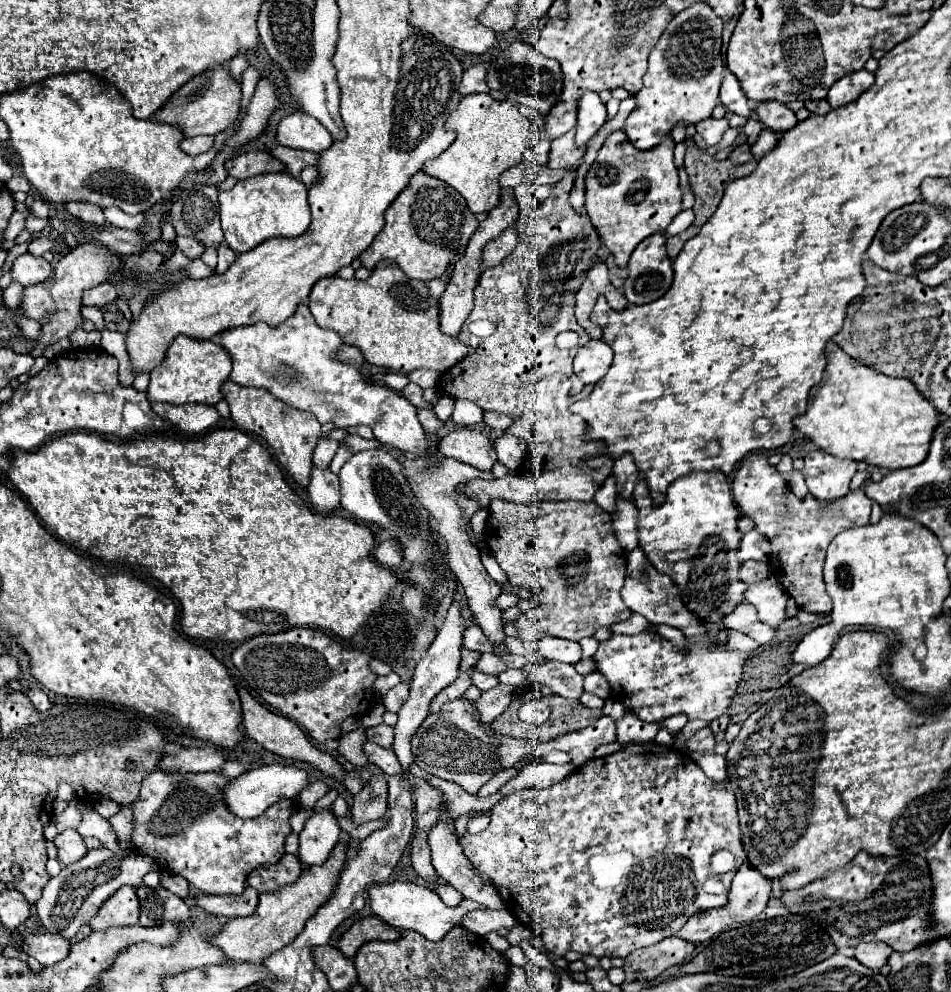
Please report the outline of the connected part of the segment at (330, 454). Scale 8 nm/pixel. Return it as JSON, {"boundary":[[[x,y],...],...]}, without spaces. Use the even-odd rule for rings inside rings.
{"boundary":[[[321,437],[317,447],[315,447],[315,453],[313,453],[313,465],[327,469],[329,463],[333,461],[335,453],[337,453],[337,447],[339,447],[339,441],[331,441],[331,439]]]}

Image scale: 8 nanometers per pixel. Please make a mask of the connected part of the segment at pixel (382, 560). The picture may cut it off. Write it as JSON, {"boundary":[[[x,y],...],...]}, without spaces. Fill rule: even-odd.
{"boundary":[[[387,539],[387,541],[383,541],[377,549],[375,549],[375,559],[377,559],[377,563],[379,565],[387,565],[389,569],[397,569],[401,563],[403,563],[403,557],[401,557],[401,553],[399,553],[399,549],[397,549],[397,545],[391,541],[391,539]]]}

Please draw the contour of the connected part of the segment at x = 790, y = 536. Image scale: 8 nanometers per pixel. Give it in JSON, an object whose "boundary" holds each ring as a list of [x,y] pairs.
{"boundary":[[[751,453],[751,457],[747,457],[747,461],[743,461],[743,465],[739,465],[739,469],[735,471],[733,477],[733,497],[735,503],[739,505],[739,509],[743,511],[743,515],[751,517],[755,521],[755,529],[769,537],[769,559],[753,559],[766,562],[775,567],[771,568],[776,574],[778,581],[783,583],[783,587],[787,589],[787,593],[795,599],[797,607],[809,613],[829,613],[831,611],[831,597],[825,591],[825,583],[823,583],[823,561],[825,561],[825,553],[829,543],[843,531],[843,529],[853,529],[855,525],[869,525],[869,515],[871,515],[871,499],[867,499],[867,495],[863,493],[863,489],[851,491],[847,497],[843,497],[843,501],[835,501],[835,505],[819,505],[819,501],[815,501],[815,497],[807,495],[807,499],[797,499],[791,489],[787,487],[783,475],[771,467],[767,463],[767,457],[763,453]]]}

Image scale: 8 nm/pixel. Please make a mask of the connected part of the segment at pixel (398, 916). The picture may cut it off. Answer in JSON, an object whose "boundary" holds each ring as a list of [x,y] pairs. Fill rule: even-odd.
{"boundary":[[[385,883],[385,885],[371,885],[369,887],[369,907],[371,911],[385,921],[387,925],[395,927],[395,929],[409,929],[409,931],[417,931],[419,935],[423,935],[429,941],[441,941],[441,937],[445,937],[445,933],[449,929],[453,929],[455,925],[461,925],[461,919],[467,911],[483,907],[475,901],[465,899],[459,907],[447,907],[439,895],[427,887],[419,887],[415,883]]]}

